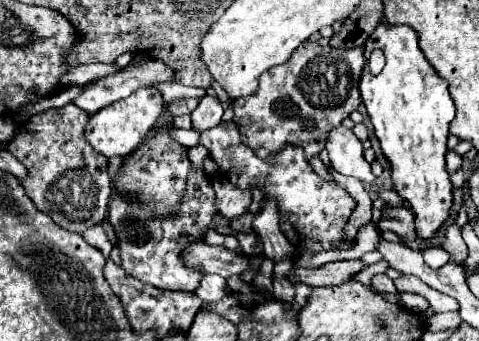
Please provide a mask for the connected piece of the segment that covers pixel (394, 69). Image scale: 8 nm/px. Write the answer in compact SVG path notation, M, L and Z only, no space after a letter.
M379 23L363 49L367 59L373 49L383 49L385 53L387 63L379 75L371 75L369 67L363 67L359 91L383 155L391 163L395 191L411 205L417 235L429 239L449 217L453 201L453 187L445 169L449 123L455 117L453 99L449 97L447 83L433 71L419 49L417 33L411 27Z

